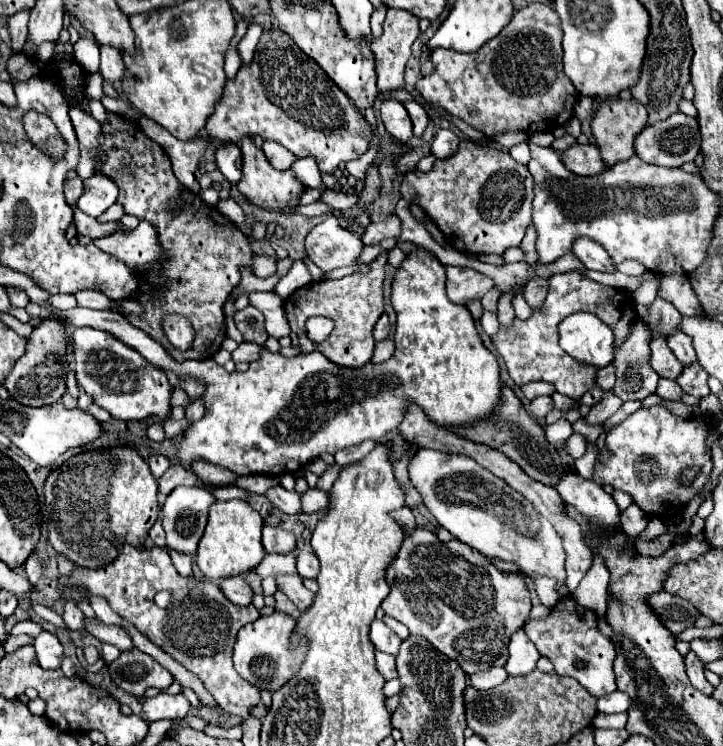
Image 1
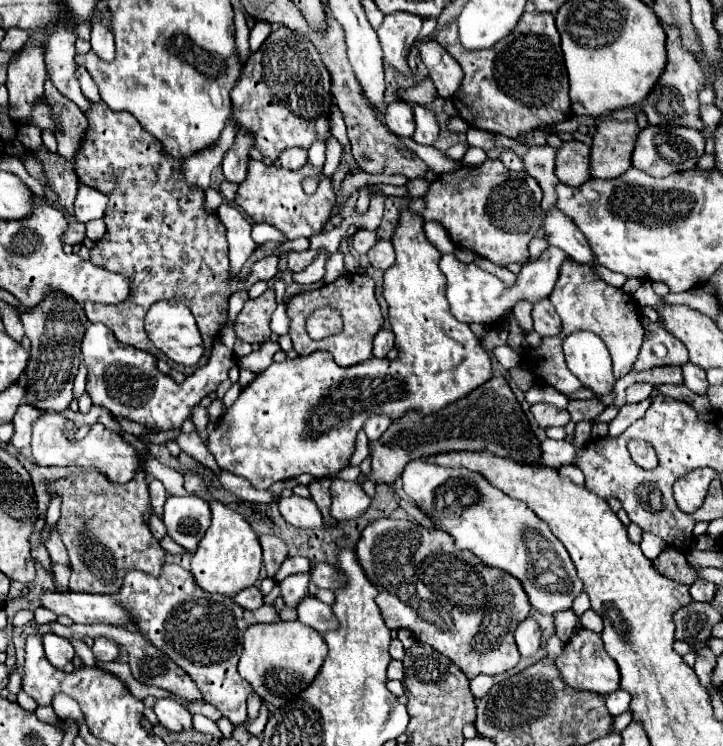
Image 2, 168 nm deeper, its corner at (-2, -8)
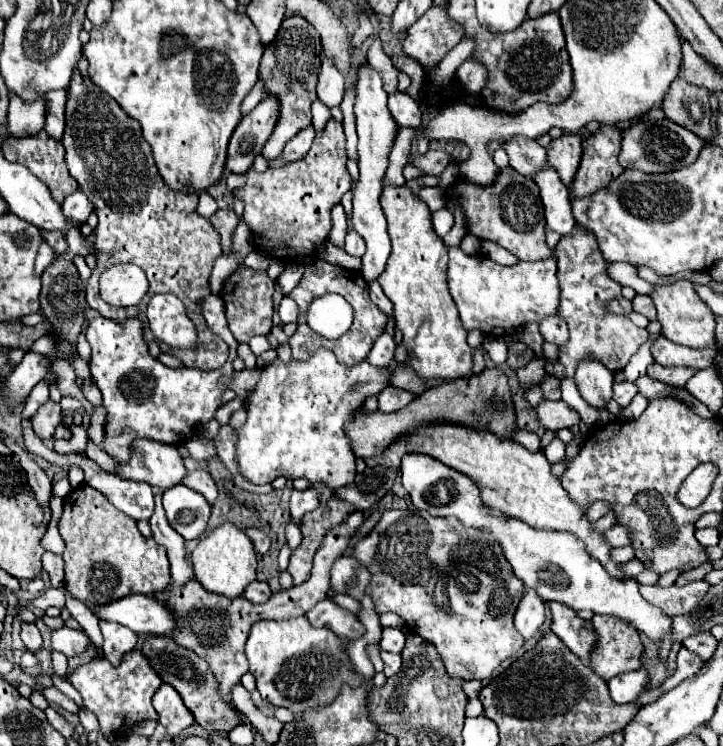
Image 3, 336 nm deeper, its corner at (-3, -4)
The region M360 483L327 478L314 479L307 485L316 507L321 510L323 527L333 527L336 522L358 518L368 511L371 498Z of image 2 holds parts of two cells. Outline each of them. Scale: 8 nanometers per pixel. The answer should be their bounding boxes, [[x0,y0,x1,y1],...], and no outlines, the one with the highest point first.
[[307,478,336,527],[329,480,371,522]]

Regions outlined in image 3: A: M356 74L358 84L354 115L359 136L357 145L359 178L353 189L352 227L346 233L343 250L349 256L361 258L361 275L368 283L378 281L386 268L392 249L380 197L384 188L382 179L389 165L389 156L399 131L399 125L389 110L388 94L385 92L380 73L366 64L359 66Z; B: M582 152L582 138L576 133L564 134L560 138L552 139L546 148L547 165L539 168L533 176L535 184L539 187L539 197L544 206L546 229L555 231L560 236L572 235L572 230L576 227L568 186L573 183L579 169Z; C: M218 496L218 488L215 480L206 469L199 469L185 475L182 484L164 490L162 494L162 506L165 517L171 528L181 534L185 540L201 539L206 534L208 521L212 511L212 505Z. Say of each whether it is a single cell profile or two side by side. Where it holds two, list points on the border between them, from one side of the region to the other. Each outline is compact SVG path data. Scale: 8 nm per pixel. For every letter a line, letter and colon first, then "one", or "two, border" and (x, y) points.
A: two, border (351, 229), (354, 229), (364, 241), (365, 251), (361, 257)
B: two, border (548, 162), (558, 175), (567, 187)
C: two, border (182, 482), (185, 486), (198, 491), (211, 505)

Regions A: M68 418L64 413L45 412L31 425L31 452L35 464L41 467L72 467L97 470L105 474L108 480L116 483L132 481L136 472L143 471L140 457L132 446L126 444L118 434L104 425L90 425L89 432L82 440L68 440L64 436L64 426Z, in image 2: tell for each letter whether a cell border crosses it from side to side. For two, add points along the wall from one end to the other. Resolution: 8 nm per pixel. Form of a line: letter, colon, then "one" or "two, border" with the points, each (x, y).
A: one

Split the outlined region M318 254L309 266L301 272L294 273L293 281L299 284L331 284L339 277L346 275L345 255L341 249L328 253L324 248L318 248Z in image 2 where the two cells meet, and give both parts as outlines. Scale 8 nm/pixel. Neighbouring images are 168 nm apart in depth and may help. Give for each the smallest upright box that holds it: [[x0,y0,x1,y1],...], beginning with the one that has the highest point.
[[293,248,328,284],[322,249,346,284]]

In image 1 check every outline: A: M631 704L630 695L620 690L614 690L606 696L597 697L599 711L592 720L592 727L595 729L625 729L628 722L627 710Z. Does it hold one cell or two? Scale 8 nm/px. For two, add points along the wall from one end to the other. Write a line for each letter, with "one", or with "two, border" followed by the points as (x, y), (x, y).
A: two, border (599, 712), (613, 713), (626, 712)

